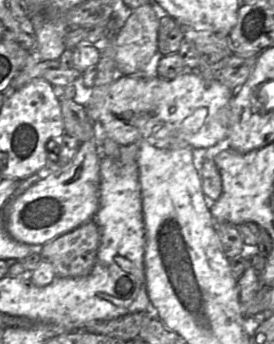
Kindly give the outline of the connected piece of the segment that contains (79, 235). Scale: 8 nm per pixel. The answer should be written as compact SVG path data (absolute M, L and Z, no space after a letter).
M91 220L42 245L41 255L52 263L57 277L83 277L92 271L100 244L100 228Z

